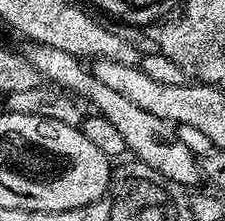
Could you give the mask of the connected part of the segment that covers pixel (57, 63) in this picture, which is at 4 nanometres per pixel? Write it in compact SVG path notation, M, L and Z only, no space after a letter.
M38 41L26 44L23 52L31 67L35 67L35 71L39 71L46 82L60 90L68 91L82 102L90 101L93 104L92 108L102 117L107 118L123 134L126 150L136 160L147 163L147 167L155 167L159 175L167 175L167 179L180 185L192 187L202 184L203 174L198 158L194 157L191 151L187 151L185 144L177 138L176 128L169 122L155 115L147 115L143 107L123 99L123 95L119 95L111 87L106 87L99 79L95 79L92 68L82 58L71 55L67 51L59 51L59 47L49 47L47 43Z

